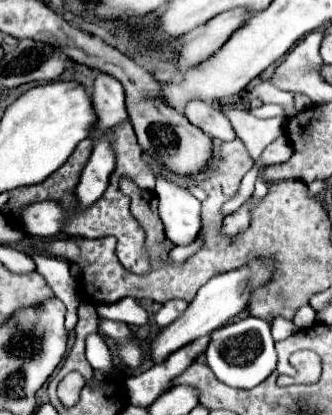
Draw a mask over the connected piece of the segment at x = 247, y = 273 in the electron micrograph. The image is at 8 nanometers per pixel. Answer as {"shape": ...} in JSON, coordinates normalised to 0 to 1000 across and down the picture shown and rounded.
{"shape":[[[759,629],[753,639],[711,648],[711,653],[687,653],[669,658],[657,667],[639,667],[620,687],[608,687],[584,716],[584,725],[566,735],[566,745],[512,783],[500,783],[494,793],[482,793],[464,817],[452,822],[452,860],[464,875],[488,875],[512,851],[524,851],[530,841],[554,836],[560,827],[639,802],[645,793],[681,783],[693,769],[717,764],[747,730],[747,716],[759,706],[765,692],[801,687],[819,672],[819,639],[801,629]]]}

